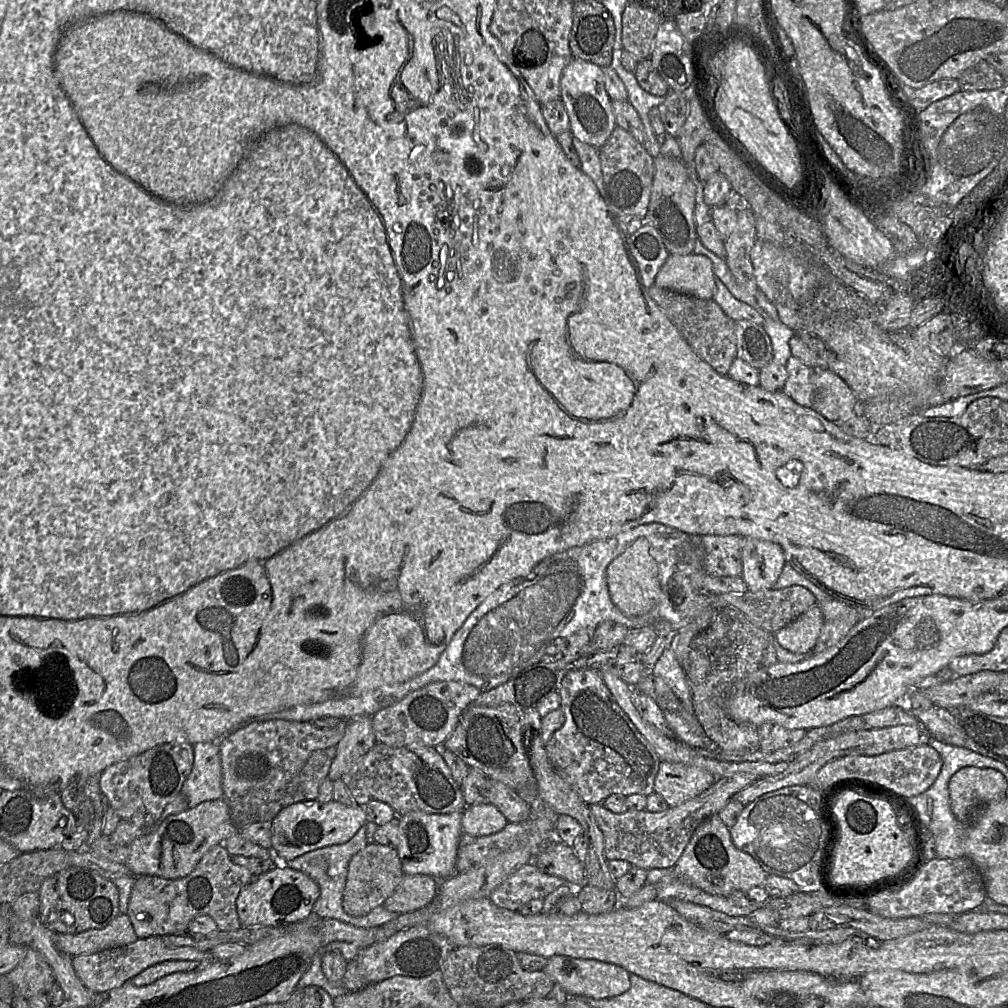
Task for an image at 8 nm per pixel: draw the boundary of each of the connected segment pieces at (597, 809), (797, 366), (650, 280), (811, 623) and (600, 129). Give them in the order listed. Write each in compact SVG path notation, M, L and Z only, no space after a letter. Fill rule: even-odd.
M736 772L716 778L716 781L701 794L683 804L664 812L647 810L627 811L616 814L602 804L589 805L604 839L604 855L607 860L625 860L647 871L672 869L688 845L696 828L707 818L718 814L733 796L758 780L748 772Z
M791 356L786 364L787 380L782 391L797 404L812 407L814 400L814 369Z
M644 222L639 230L626 236L626 242L630 255L637 264L642 284L646 289L651 288L670 256L660 234L653 225Z
M815 604L775 632L773 637L784 649L792 653L808 653L814 648L824 622L820 607Z
M572 57L561 76L561 100L568 114L572 135L581 142L600 149L616 127L611 100L604 86L602 68Z

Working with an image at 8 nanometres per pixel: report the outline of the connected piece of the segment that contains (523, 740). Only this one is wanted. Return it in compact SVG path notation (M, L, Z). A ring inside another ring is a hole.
M470 704L442 747L459 756L470 768L481 771L489 780L503 782L517 793L530 786L534 773L529 760L529 740L523 733L523 710L512 704L496 707Z

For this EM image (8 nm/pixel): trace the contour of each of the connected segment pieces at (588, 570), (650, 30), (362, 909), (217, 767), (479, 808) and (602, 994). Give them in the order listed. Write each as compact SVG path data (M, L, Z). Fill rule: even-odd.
M662 523L642 524L621 532L612 538L593 541L550 555L538 563L528 575L514 579L499 587L486 597L467 617L440 655L437 663L408 681L383 686L357 697L340 697L318 703L297 705L270 715L274 715L274 718L299 722L311 722L316 718L327 716L340 718L341 720L351 720L360 716L373 716L380 710L396 704L407 694L433 682L458 681L473 685L482 692L488 691L507 682L527 667L539 662L543 655L546 654L546 648L549 643L557 637L566 638L580 629L595 628L605 621L612 621L630 629L630 627L641 627L657 620L657 608L653 612L640 616L627 616L622 613L612 602L607 586L606 572L608 565L635 540L641 537L646 538L650 543L651 555L656 560L659 569L661 589L664 592L668 590L669 599L673 601L673 593L676 589L679 589L675 587L674 581L677 565L682 575L685 578L689 578L686 575L687 566L680 559L680 549L682 549L683 543L691 538L691 535Z
M628 4L622 15L623 49L632 54L638 62L648 59L662 21L663 18L653 9L638 4Z
M368 844L351 859L343 890L342 906L344 911L355 917L368 914L381 906L398 888L404 877L396 848L381 844Z
M219 741L201 742L194 745L194 763L192 771L180 791L188 801L189 809L207 801L215 801L223 797L221 785L222 773L219 755Z
M492 803L466 806L462 816L462 831L474 837L488 836L504 829L506 817Z
M563 955L548 958L542 970L555 983L558 983L570 996L590 999L603 999L619 996L628 991L630 973L615 964L597 961L594 959L577 959Z

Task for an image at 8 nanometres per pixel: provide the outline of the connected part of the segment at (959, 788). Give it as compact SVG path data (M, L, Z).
M961 768L948 783L952 814L960 822L968 823L976 811L1006 797L1006 788L1005 777L997 770Z

